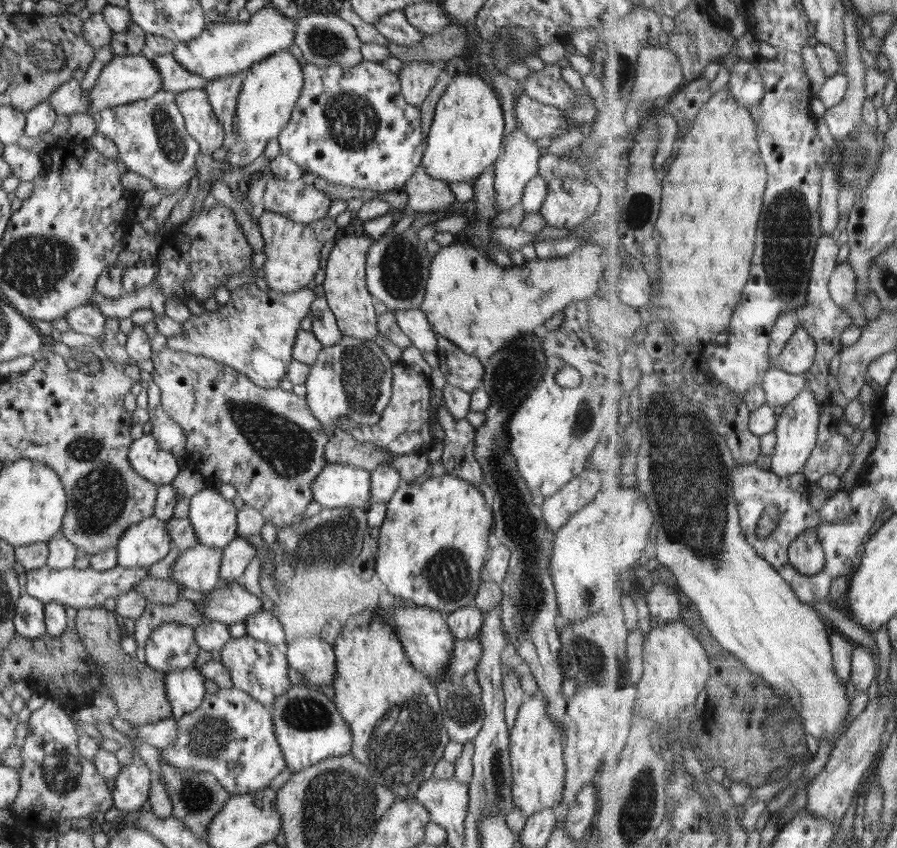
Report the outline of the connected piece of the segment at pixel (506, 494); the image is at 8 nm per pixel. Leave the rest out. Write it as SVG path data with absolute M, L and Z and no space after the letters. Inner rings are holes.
M536 333L520 335L516 337L510 345L503 346L503 349L497 350L485 364L484 376L481 388L488 392L490 404L488 410L483 413L486 415L486 422L476 428L474 458L478 461L483 476L483 493L489 498L491 511L494 515L494 525L492 537L493 541L509 548L511 552L509 558L509 567L501 582L503 597L501 598L501 621L504 624L502 628L509 636L508 642L517 649L517 653L528 665L530 674L537 681L539 691L545 696L547 702L547 711L550 718L559 726L563 732L564 719L567 712L568 699L563 695L562 685L566 680L564 677L564 668L560 664L561 642L559 634L556 633L556 615L559 613L557 605L557 594L552 582L551 570L549 569L550 559L553 553L554 533L548 530L543 517L541 507L534 503L534 496L530 492L528 485L522 475L518 474L516 460L510 454L511 439L506 434L506 423L508 419L518 411L522 401L540 385L540 380L547 369L547 356L544 354L542 340Z

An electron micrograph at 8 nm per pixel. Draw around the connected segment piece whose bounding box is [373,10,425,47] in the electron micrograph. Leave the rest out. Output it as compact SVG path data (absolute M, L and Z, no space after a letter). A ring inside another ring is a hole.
M403 10L390 11L373 24L390 42L404 47L416 47L423 42L423 33L412 26Z

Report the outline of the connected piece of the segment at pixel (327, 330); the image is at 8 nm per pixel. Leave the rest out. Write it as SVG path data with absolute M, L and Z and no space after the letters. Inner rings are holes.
M315 295L314 302L309 309L308 315L312 317L311 331L322 343L322 346L332 346L340 342L343 334L337 325L336 317L331 311L325 295Z

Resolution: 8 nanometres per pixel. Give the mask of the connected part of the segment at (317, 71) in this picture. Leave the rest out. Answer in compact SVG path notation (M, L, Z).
M363 60L348 68L307 63L303 67L303 77L302 92L294 105L292 116L277 136L280 154L289 156L301 168L334 184L379 193L402 191L421 164L425 150L422 148L420 109L406 102L401 93L398 74L380 63Z

